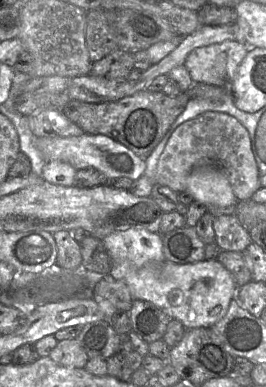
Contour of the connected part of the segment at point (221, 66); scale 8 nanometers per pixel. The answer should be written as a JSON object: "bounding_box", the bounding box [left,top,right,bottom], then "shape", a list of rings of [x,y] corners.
{"bounding_box":[184,40,249,91],"shape":[[[227,40],[221,43],[214,43],[208,46],[202,46],[194,49],[186,58],[184,66],[190,73],[194,83],[204,83],[218,87],[229,87],[231,91],[231,84],[235,79],[237,70],[248,54],[249,47],[242,42]]]}

